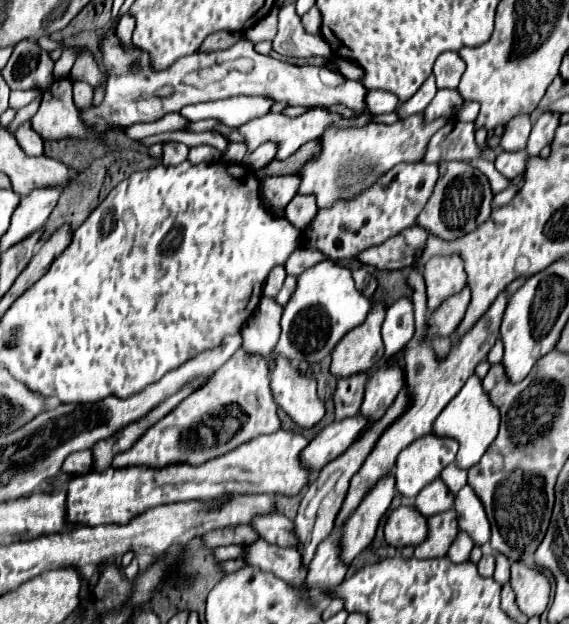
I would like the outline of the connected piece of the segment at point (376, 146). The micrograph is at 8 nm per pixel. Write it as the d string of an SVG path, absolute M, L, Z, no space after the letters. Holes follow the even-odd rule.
M416 113L408 119L402 119L394 125L384 123L368 123L364 127L346 127L340 129L330 125L320 135L320 153L306 161L296 173L300 175L300 191L302 195L314 195L320 209L336 203L336 199L356 199L360 191L372 187L380 175L386 175L398 163L416 163L426 155L426 145L430 137L448 123L448 119L440 117L430 123L424 121L422 113ZM376 165L376 177L374 177Z

